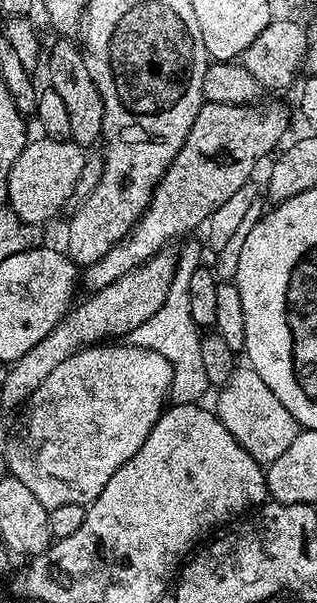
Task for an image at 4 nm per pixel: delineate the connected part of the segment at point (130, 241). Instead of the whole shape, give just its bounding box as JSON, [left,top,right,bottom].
[80,102,289,294]

